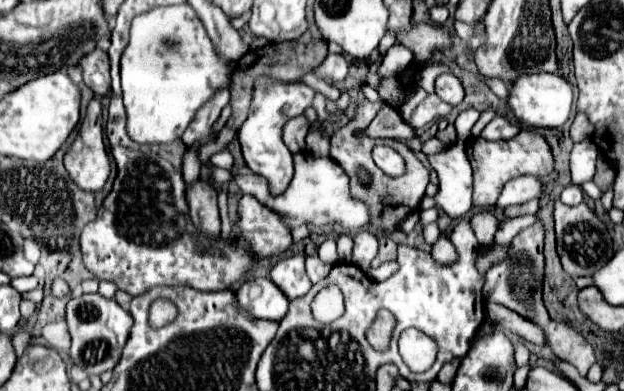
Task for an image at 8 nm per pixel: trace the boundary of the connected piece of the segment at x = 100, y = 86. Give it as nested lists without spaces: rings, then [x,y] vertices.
[[[95,48],[91,54],[81,58],[83,68],[83,82],[101,98],[105,98],[111,90],[111,78],[109,78],[109,56],[107,52]]]

